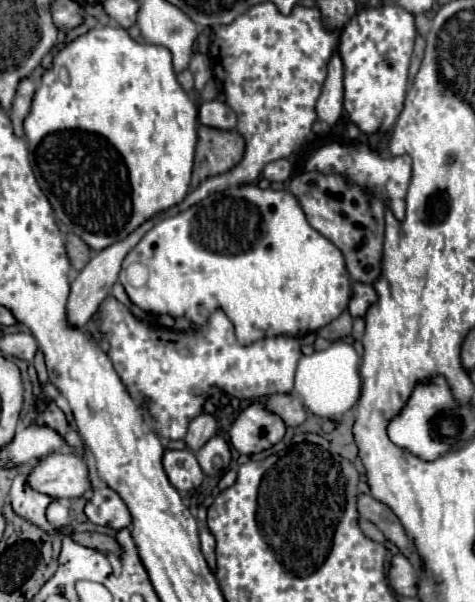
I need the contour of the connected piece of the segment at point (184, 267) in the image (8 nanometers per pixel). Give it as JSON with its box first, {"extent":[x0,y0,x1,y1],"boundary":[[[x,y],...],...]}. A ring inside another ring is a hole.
{"extent":[121,184,353,346],"boundary":[[[255,184],[231,186],[181,214],[157,222],[123,260],[121,284],[129,300],[143,312],[187,318],[201,328],[221,308],[233,322],[235,336],[243,346],[273,336],[303,338],[309,332],[317,332],[339,318],[353,298],[353,286],[341,250],[311,228],[299,200],[287,190],[261,190]],[[131,262],[149,268],[149,280],[141,288],[131,286],[125,278],[125,268]]]}

